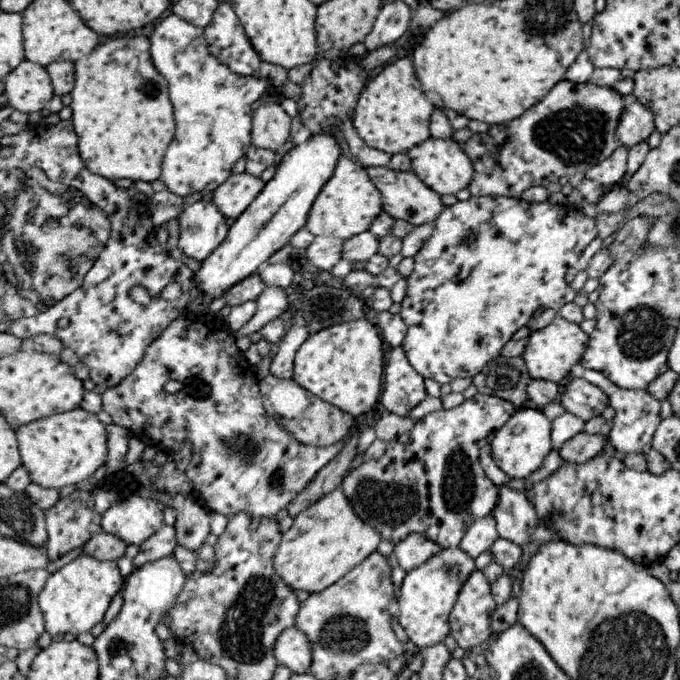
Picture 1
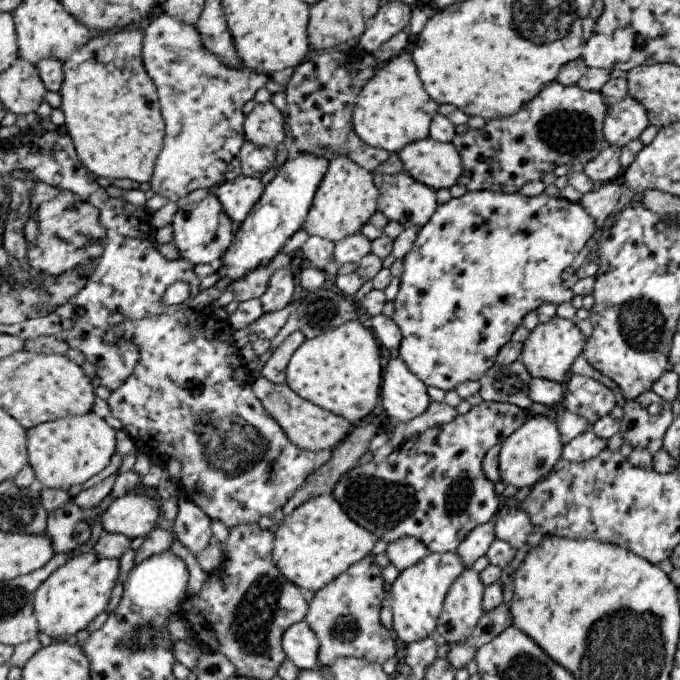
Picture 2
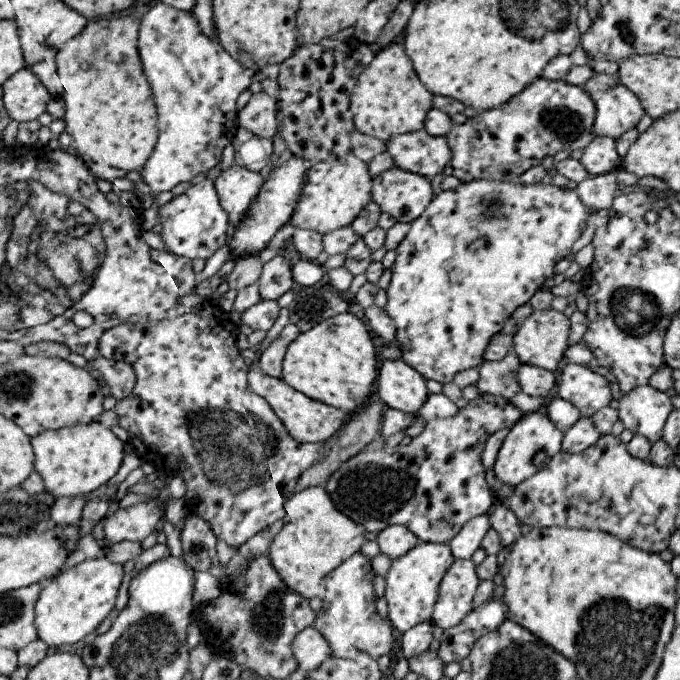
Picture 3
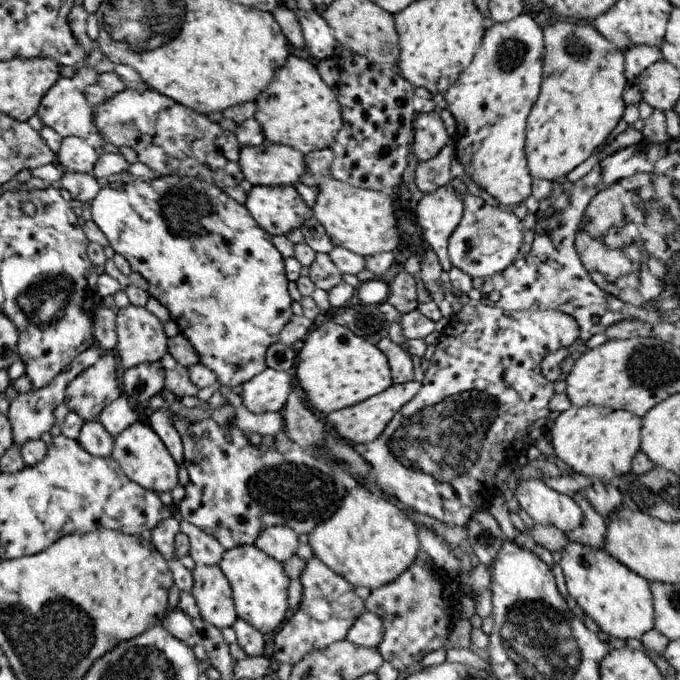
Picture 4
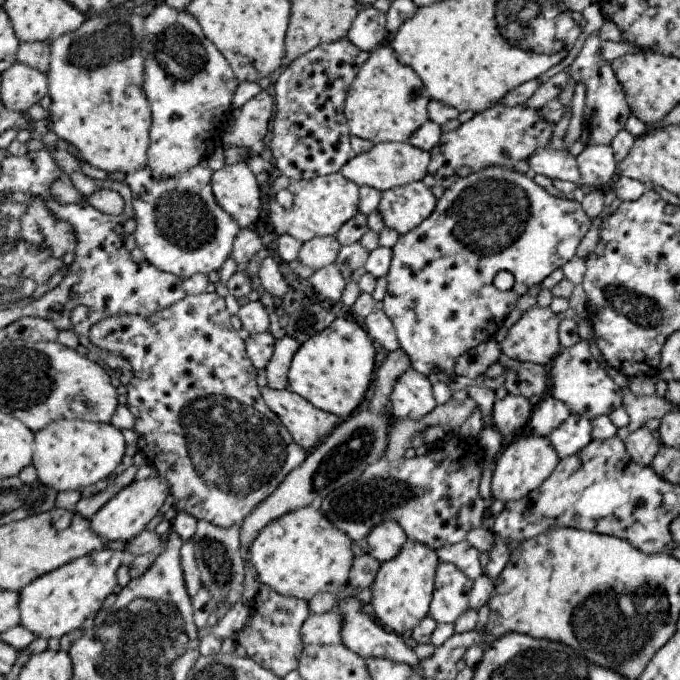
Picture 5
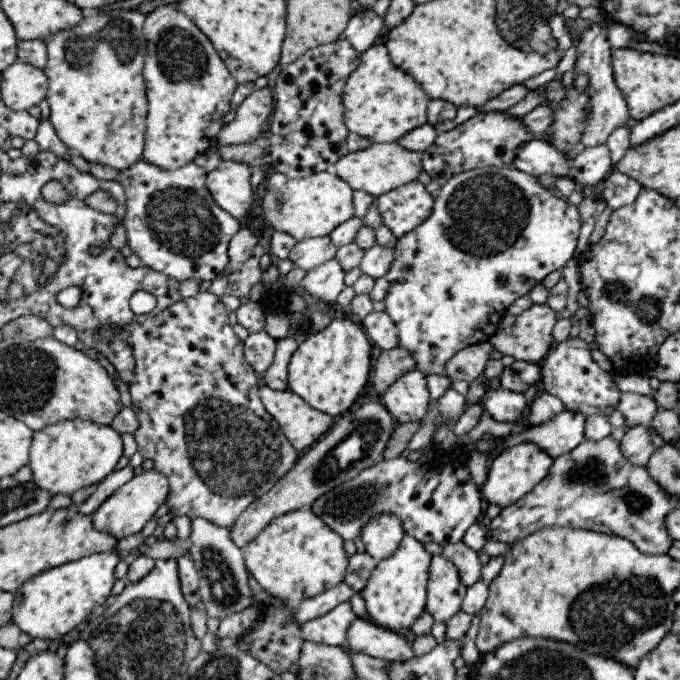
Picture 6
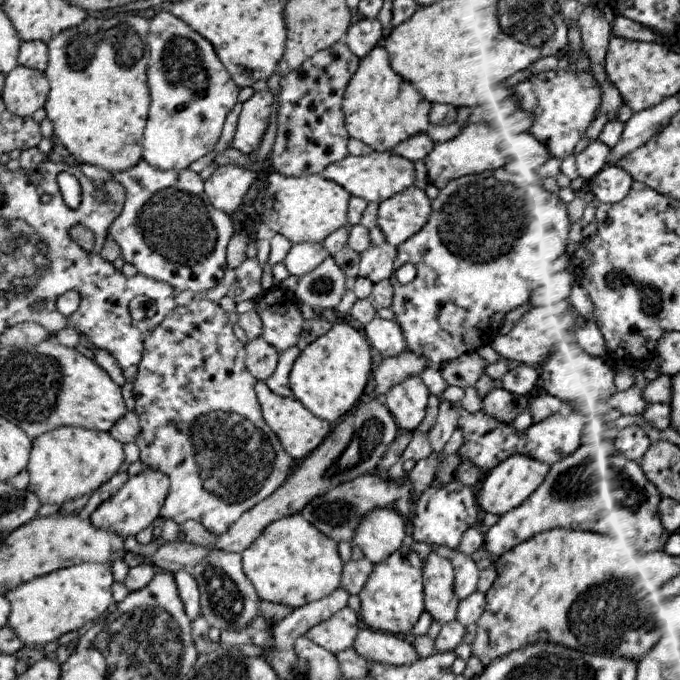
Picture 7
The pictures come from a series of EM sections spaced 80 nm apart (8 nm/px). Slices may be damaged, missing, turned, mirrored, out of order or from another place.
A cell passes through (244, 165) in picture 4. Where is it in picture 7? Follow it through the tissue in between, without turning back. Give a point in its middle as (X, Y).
(381, 175)

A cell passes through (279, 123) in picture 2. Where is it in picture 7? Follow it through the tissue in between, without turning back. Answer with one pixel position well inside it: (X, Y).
(257, 113)

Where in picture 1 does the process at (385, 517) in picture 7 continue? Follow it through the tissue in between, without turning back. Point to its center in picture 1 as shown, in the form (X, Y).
(417, 550)

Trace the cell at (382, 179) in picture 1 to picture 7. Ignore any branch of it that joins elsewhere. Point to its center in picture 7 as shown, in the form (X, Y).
(402, 217)

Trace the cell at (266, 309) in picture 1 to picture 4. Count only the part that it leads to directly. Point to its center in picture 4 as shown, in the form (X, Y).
(401, 292)

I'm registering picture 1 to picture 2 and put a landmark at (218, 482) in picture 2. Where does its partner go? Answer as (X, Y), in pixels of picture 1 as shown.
(224, 484)

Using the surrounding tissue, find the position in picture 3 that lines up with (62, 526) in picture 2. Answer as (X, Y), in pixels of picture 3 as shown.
(66, 534)

